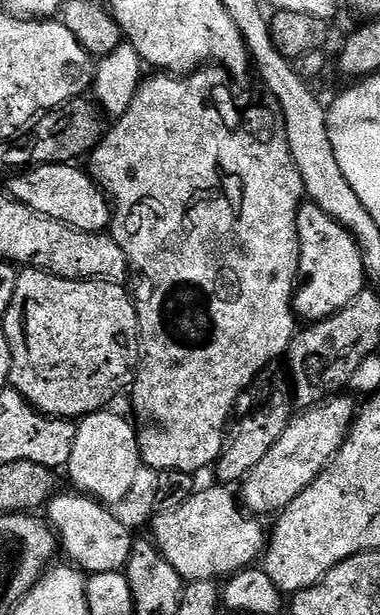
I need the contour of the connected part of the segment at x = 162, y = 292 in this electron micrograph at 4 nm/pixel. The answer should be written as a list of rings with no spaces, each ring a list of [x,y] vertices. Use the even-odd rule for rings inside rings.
[[[211,65],[193,70],[184,77],[168,76],[153,88],[148,80],[141,81],[130,108],[122,117],[115,119],[107,127],[106,133],[90,155],[90,173],[96,183],[104,189],[114,209],[110,233],[112,239],[126,252],[129,267],[136,274],[134,301],[140,321],[140,364],[131,383],[132,402],[136,410],[152,422],[145,430],[139,431],[140,461],[152,472],[173,470],[186,472],[193,476],[199,470],[211,467],[220,459],[226,445],[224,429],[228,426],[228,417],[236,406],[236,401],[244,394],[244,389],[271,364],[275,358],[283,359],[288,353],[288,346],[298,333],[298,315],[294,309],[294,295],[298,289],[300,273],[300,241],[298,240],[298,212],[306,195],[302,176],[298,176],[298,167],[294,165],[294,156],[290,156],[290,144],[286,140],[284,115],[275,105],[264,102],[252,102],[248,107],[240,106],[232,95],[234,79],[223,66]]]

